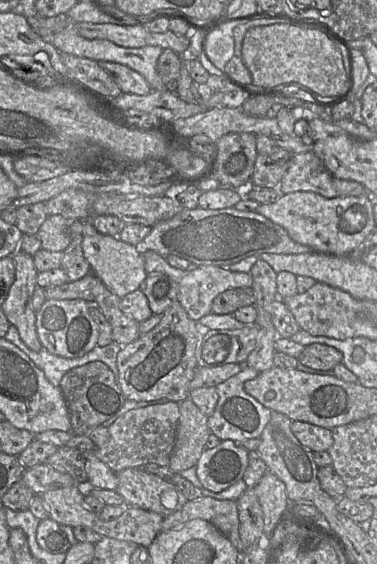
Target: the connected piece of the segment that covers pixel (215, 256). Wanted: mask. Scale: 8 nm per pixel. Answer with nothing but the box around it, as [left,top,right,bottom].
[140,207,315,269]

